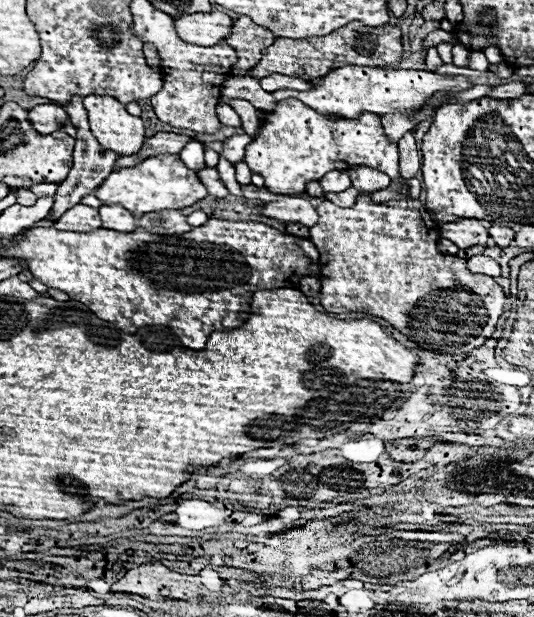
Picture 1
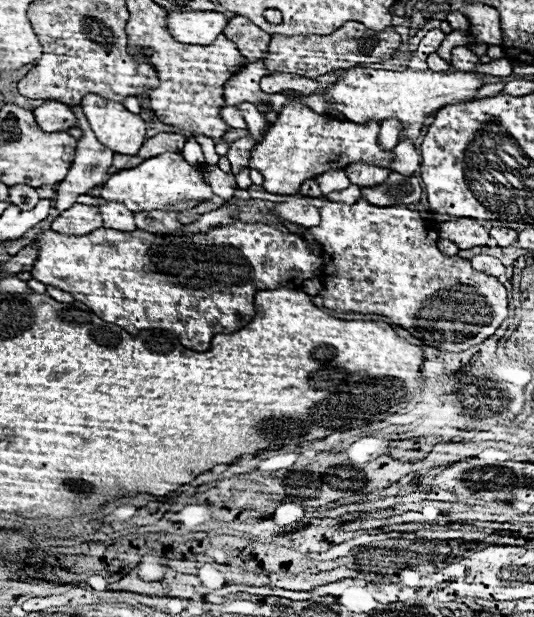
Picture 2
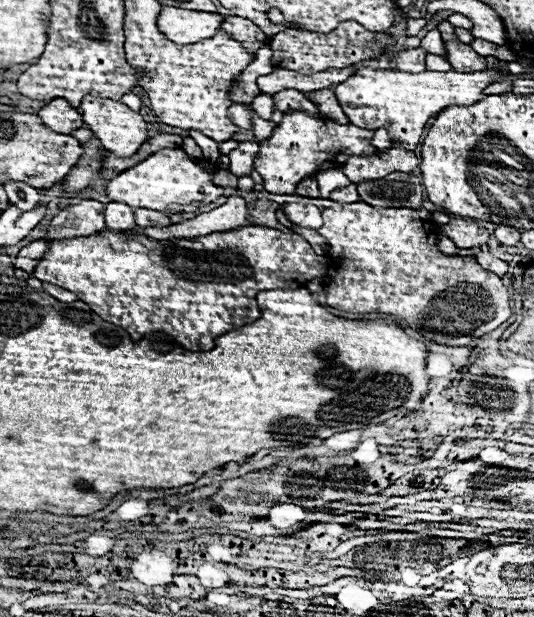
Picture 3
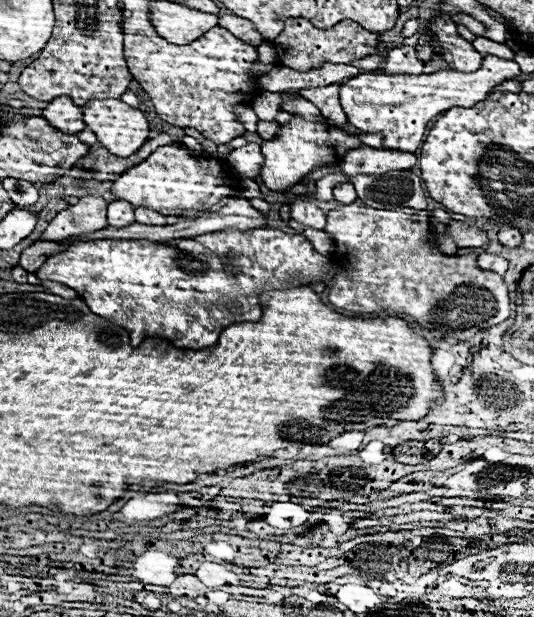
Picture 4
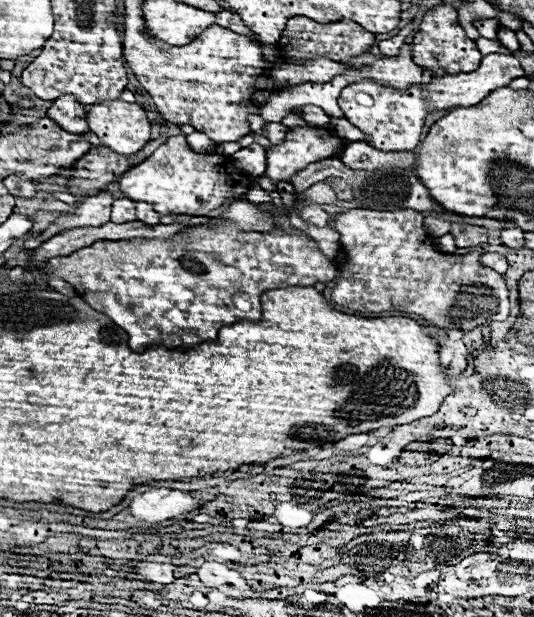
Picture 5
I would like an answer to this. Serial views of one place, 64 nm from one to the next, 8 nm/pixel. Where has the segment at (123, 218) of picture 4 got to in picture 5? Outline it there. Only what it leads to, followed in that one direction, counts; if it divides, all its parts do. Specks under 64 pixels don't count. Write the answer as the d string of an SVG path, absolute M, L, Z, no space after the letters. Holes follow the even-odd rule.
M118 198L114 204L112 204L112 222L132 222L136 220L134 216L134 202L128 200L128 198Z

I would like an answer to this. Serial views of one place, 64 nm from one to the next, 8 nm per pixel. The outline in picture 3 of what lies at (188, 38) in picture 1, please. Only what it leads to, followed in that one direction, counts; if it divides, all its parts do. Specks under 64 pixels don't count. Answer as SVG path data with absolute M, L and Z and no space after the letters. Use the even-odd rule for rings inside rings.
M162 6L158 14L158 28L176 44L194 44L216 34L222 20L222 14Z

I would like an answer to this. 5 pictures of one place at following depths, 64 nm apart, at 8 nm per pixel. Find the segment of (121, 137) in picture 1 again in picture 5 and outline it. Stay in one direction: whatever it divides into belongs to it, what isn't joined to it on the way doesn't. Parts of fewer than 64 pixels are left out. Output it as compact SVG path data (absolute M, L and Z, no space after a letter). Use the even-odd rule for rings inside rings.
M124 100L92 104L88 108L88 124L104 146L124 156L140 152L150 142L152 126L138 104Z

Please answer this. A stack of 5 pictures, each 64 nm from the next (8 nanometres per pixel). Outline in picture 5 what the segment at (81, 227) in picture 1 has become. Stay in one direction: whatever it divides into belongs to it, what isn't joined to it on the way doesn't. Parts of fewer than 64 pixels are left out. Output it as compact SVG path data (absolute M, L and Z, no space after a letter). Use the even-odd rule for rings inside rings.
M100 192L98 196L88 196L72 214L60 216L42 236L28 238L24 246L28 250L38 248L42 242L46 242L48 238L52 238L54 234L60 234L64 230L72 230L76 226L100 226L102 222L110 220L112 202L114 202L114 198L110 196L110 192Z

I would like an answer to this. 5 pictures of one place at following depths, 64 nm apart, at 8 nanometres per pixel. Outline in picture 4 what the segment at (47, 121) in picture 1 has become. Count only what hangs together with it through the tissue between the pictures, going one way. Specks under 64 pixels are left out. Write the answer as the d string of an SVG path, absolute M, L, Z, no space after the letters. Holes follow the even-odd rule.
M60 96L56 100L52 100L48 104L48 108L42 112L42 116L52 122L52 126L56 126L58 130L66 132L66 134L78 134L82 132L84 120L82 120L82 108L76 106L72 102L72 98L68 96Z

